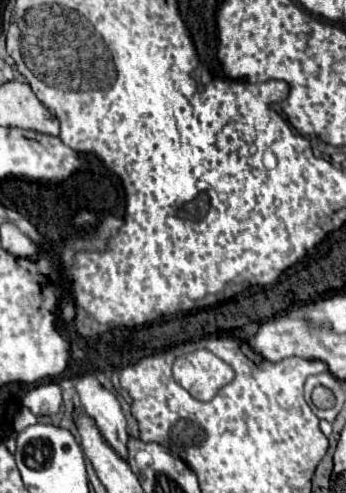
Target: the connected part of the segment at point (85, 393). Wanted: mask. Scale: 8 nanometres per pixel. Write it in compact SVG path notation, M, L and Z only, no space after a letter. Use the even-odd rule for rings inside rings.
M96 375L80 377L76 383L76 389L82 401L84 413L88 413L88 417L94 419L106 443L110 443L110 447L118 453L120 459L128 459L126 417L122 413L118 399L98 383Z

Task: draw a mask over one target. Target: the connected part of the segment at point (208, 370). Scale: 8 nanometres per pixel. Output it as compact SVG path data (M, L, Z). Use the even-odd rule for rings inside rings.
M206 349L180 355L172 371L174 379L198 401L210 401L218 389L234 379L234 369Z

